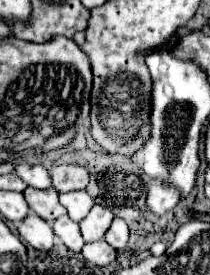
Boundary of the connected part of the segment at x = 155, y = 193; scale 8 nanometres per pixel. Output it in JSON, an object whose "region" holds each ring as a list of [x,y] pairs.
{"region":[[[152,181],[150,189],[148,189],[148,197],[146,197],[146,207],[148,211],[152,211],[154,215],[166,215],[168,211],[172,211],[176,207],[178,199],[176,195],[172,195],[172,191],[168,191],[166,187],[160,187],[160,183]]]}

